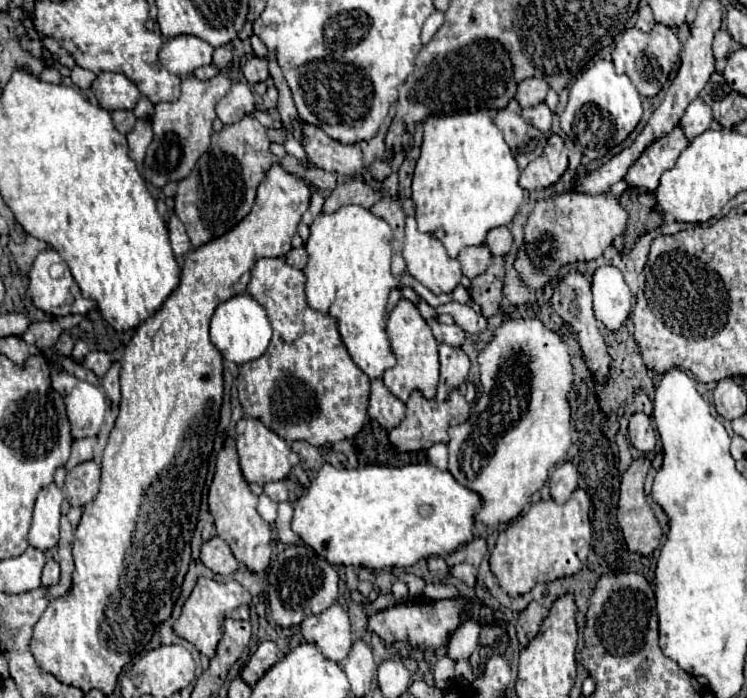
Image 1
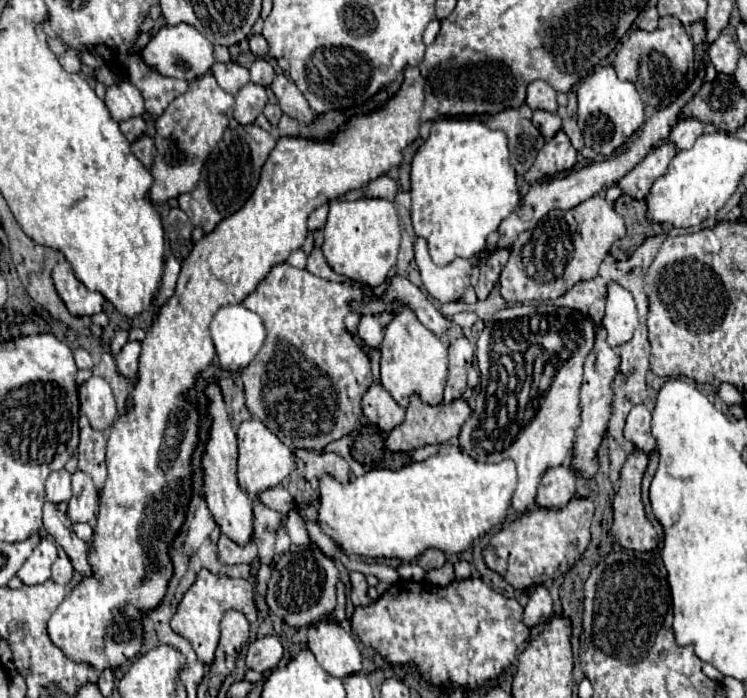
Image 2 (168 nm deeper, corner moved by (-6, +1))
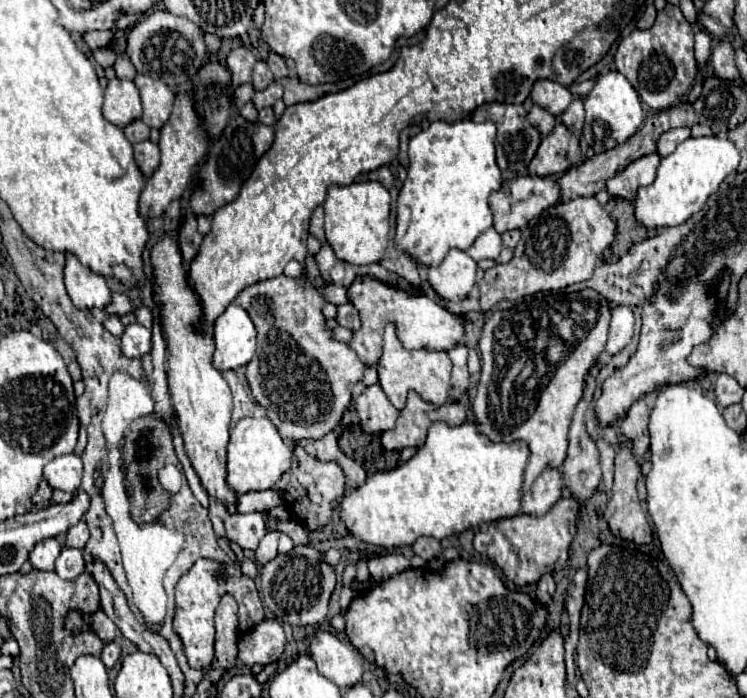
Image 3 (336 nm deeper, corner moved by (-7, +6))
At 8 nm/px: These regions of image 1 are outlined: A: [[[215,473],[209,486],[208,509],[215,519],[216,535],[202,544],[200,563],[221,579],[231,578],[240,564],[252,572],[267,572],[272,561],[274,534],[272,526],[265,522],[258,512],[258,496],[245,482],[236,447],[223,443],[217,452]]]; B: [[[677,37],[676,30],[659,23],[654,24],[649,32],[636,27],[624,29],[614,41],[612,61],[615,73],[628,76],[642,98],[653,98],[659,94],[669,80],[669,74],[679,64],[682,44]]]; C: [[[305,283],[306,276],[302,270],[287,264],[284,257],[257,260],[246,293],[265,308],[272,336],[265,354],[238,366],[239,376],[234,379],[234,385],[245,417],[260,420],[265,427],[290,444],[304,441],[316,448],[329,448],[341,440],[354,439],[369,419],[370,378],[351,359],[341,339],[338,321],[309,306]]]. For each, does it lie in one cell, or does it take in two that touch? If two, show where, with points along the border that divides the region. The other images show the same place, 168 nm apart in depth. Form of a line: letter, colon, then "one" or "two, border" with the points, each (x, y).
A: two, border (216, 534), (228, 545), (232, 555), (240, 563)
B: one
C: one

